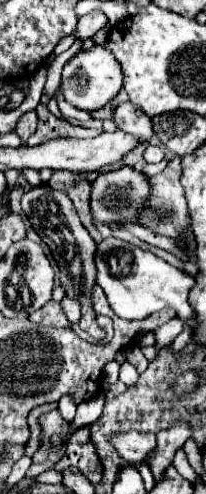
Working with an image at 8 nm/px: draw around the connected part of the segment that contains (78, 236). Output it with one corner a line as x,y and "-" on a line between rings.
43,183
39,187
29,189
23,195
21,207
23,207
23,213
27,215
27,219
31,221
33,229
39,233
39,237
47,243
47,247
51,247
53,259
57,261
59,271
61,271
59,279
61,279
61,285
65,287
67,297
77,299
81,303
81,321
79,321
81,329
87,331
91,337
101,339
103,331
95,323
95,311
93,311
93,303
91,303
93,287
97,283
95,281
95,277
97,277
97,267
95,267
97,245
91,239
91,235
87,233
87,229
81,225
81,221
75,213
75,207
69,199
69,193
53,189

